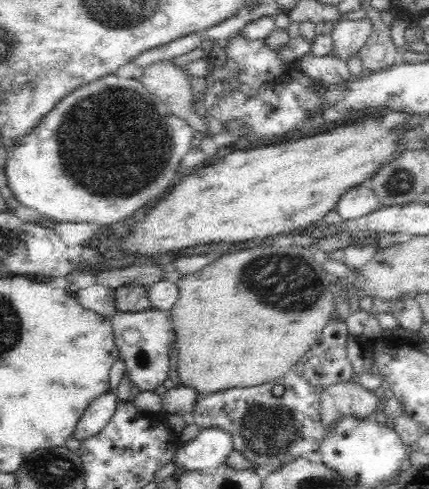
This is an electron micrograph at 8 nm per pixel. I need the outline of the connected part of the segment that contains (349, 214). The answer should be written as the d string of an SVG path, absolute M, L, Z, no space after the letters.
M363 184L342 194L335 209L347 222L348 220L363 217L365 214L377 210L380 206L377 195L367 184Z

